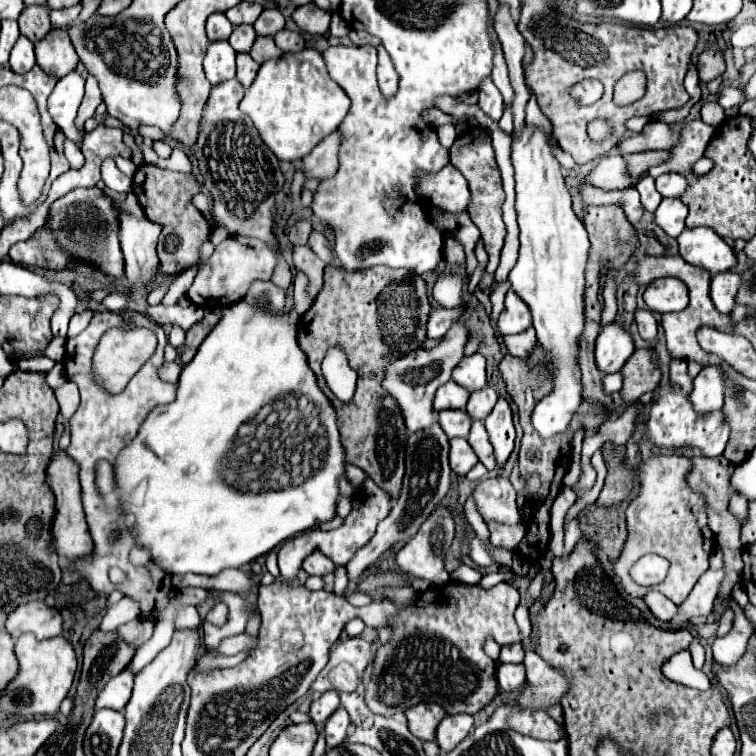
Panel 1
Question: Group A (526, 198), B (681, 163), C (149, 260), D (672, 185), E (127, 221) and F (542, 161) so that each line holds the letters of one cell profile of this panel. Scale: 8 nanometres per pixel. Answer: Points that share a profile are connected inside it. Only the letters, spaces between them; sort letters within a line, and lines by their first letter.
A F
B
C E
D

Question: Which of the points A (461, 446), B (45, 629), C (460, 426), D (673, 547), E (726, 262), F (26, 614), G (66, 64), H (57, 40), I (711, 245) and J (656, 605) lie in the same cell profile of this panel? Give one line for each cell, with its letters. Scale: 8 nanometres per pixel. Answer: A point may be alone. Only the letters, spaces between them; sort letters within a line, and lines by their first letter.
A
B F
C
D
E I
G H
J

